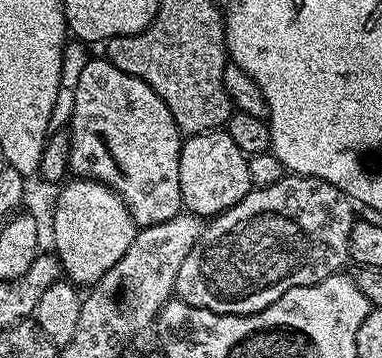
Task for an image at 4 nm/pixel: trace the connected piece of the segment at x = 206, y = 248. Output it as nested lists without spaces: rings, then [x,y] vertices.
[[[286,174],[285,178],[275,181],[275,185],[258,187],[250,191],[247,197],[243,197],[243,201],[239,201],[231,209],[222,211],[221,214],[212,216],[208,220],[207,226],[202,230],[201,238],[197,240],[191,253],[187,253],[187,261],[183,261],[183,265],[179,265],[179,277],[175,288],[176,298],[181,298],[182,304],[198,307],[218,315],[254,315],[259,313],[263,309],[267,309],[267,305],[279,301],[279,297],[283,297],[283,293],[287,293],[287,289],[315,285],[327,277],[338,274],[344,268],[341,266],[350,262],[349,242],[354,222],[355,204],[353,200],[339,189],[335,189],[335,185],[322,179],[312,179],[310,175]]]

